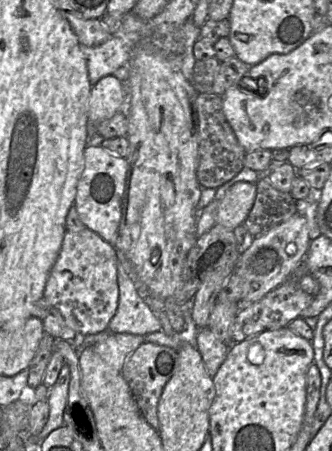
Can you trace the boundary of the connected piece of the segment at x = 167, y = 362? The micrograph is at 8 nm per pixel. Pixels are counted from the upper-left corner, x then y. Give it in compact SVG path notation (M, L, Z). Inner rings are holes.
M151 342L142 343L128 356L123 367L122 375L148 424L159 431L157 406L163 389L176 371L177 351L168 346Z

